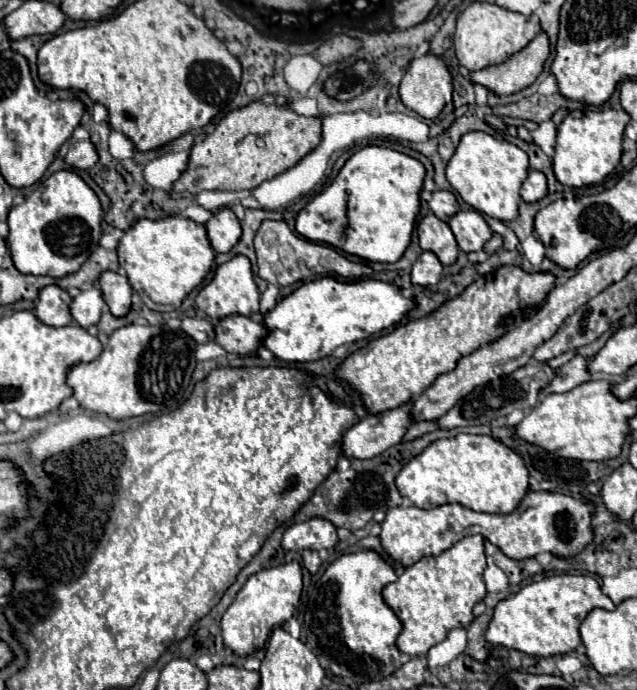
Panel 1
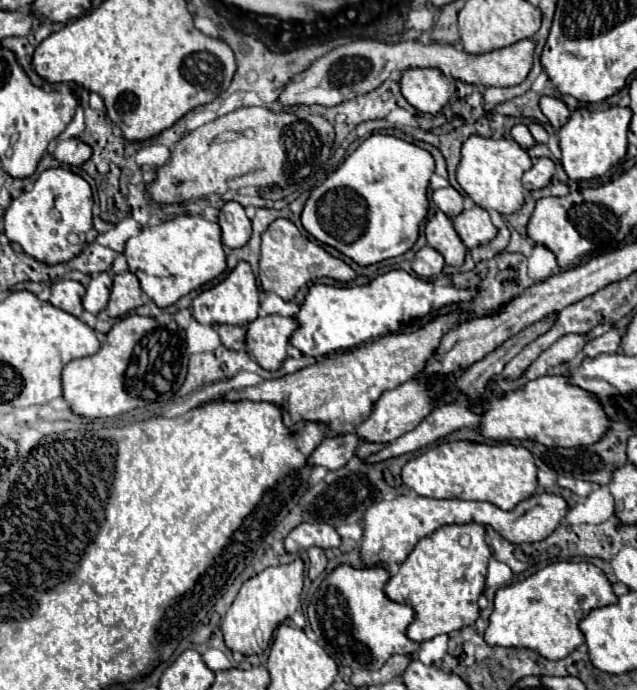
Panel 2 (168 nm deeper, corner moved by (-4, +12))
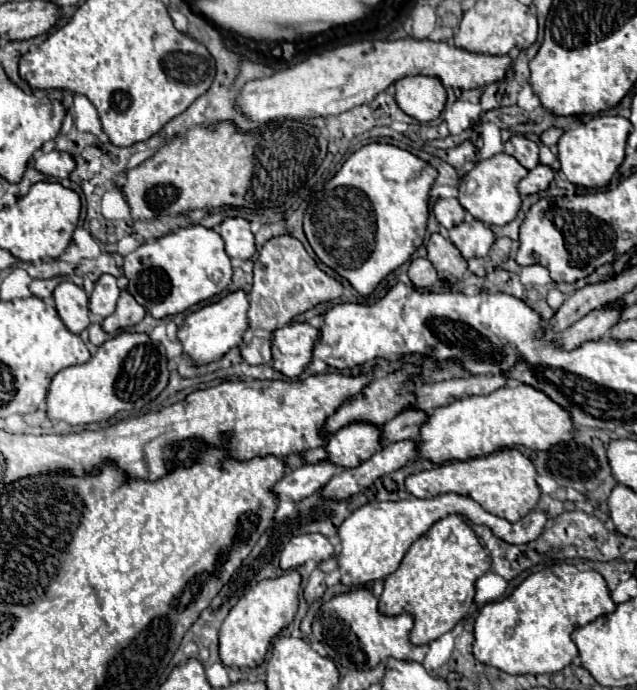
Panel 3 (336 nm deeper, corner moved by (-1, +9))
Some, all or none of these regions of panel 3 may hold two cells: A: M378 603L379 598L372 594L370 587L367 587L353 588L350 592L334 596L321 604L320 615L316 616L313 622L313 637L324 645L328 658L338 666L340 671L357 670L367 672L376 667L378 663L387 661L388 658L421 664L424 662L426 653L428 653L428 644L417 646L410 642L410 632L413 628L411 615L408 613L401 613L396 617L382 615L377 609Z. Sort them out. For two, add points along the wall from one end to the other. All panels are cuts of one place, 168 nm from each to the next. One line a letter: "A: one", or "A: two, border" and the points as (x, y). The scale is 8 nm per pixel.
A: one

